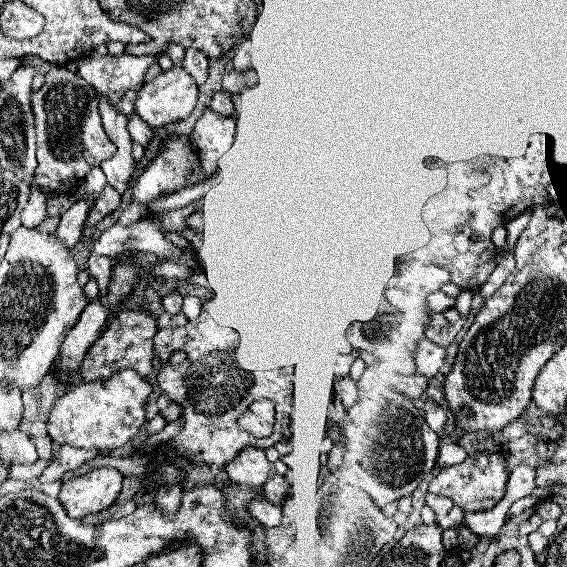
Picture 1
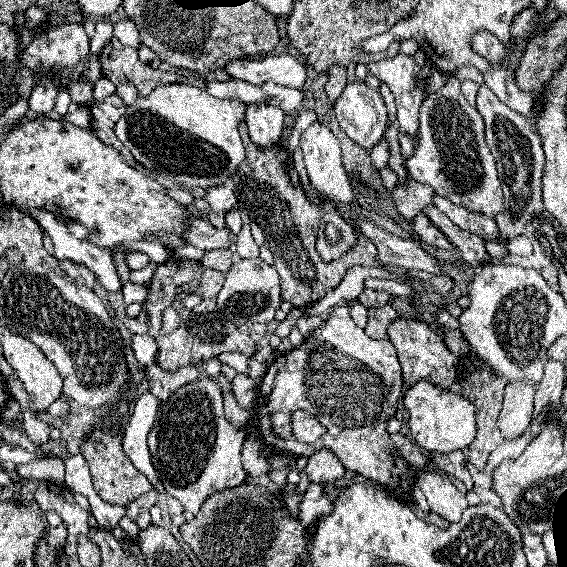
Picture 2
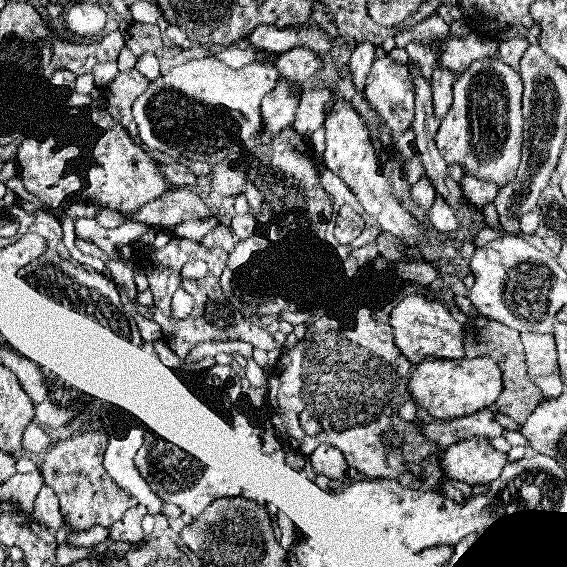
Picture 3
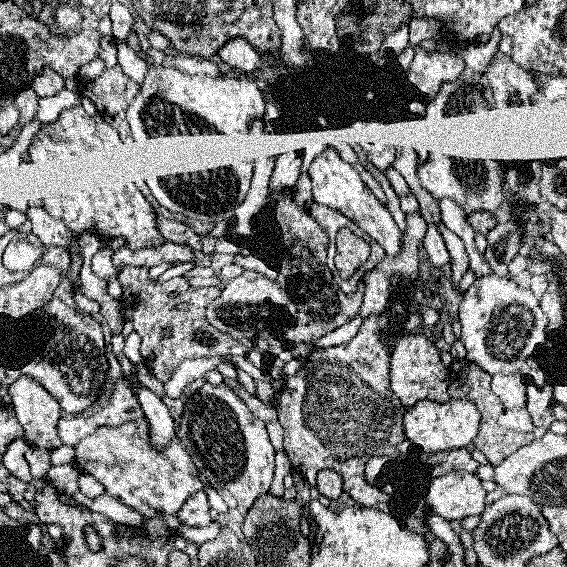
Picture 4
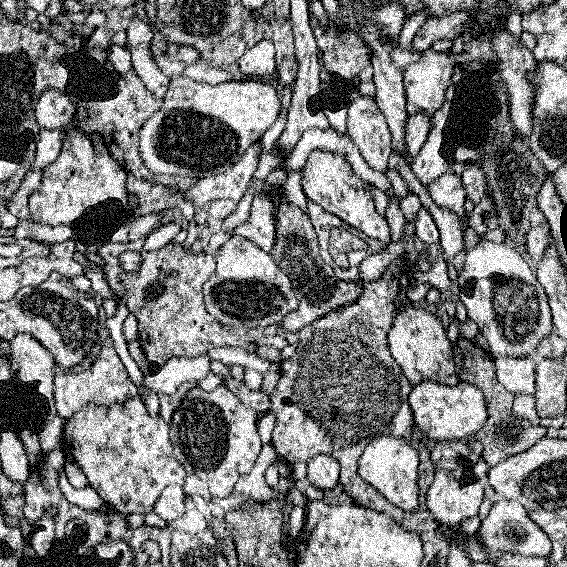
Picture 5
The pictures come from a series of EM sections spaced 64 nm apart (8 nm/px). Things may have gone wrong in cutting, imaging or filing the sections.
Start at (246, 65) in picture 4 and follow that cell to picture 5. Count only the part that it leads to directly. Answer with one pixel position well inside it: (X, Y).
(260, 61)

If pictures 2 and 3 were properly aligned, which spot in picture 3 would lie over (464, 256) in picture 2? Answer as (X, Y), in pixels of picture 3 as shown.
(471, 233)

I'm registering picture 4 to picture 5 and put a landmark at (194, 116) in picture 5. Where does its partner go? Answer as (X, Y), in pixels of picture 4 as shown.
(181, 111)

